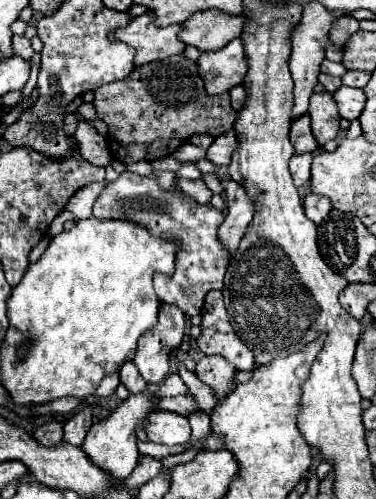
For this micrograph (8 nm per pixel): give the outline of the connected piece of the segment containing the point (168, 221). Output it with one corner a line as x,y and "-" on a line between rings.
125,171
117,177
117,181
105,185
93,205
93,215
95,219
127,219
167,241
179,243
175,255
175,273
153,275
153,287
161,303
175,305
187,317
195,317
201,313
201,305
205,301
207,291
223,289
223,277
229,265
227,251
217,239
217,229
223,223
223,213
217,211
211,203
199,205
195,199
183,195
177,187
177,181
175,189
167,191
159,187
155,175
141,177

